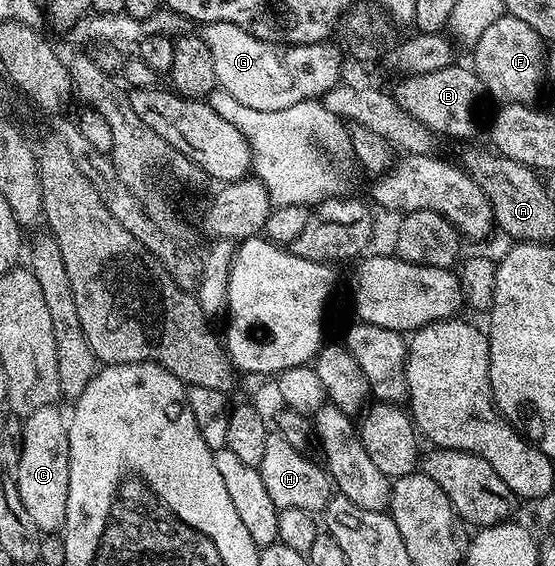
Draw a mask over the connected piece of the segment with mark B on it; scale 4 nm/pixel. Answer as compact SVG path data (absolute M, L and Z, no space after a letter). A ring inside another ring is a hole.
M454 63L439 71L405 75L400 80L401 82L395 87L392 86L391 89L394 99L399 103L399 107L403 107L403 111L407 111L415 119L422 121L434 135L441 136L441 133L445 137L473 137L476 135L477 104L480 103L481 97L483 98L483 90L481 81L472 68L464 69L460 63Z

